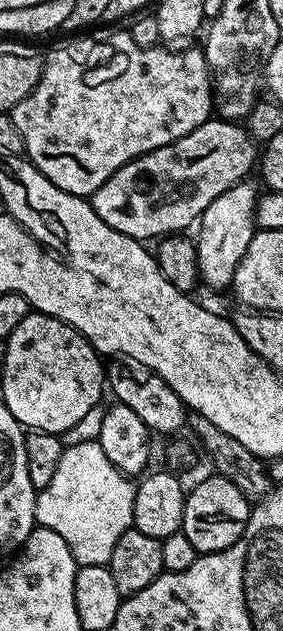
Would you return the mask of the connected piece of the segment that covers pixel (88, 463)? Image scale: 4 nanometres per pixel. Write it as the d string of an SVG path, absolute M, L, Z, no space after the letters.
M97 440L65 448L54 479L36 494L36 524L39 528L58 531L74 555L77 566L107 565L120 536L133 528L133 478L114 467Z

